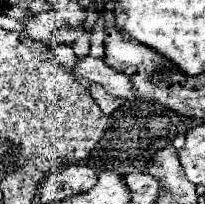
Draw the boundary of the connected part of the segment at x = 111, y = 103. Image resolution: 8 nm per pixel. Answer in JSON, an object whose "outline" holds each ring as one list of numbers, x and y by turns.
{"outline":[[91,87,91,97,97,101,97,105,101,107,103,113,113,113,115,109,119,109,123,105,123,99,115,99,113,95,107,95,107,91,103,91,101,87]]}

